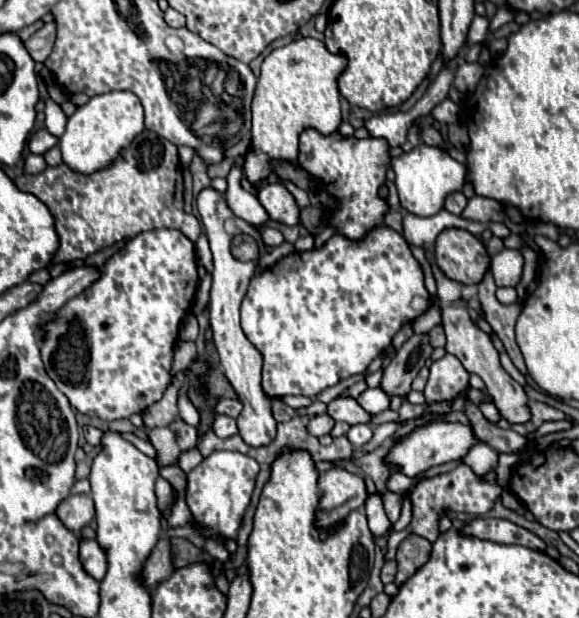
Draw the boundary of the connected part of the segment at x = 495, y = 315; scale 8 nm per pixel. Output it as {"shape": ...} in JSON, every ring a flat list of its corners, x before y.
{"shape":[[488,272,484,276,484,280,478,284,478,300,480,300,480,308,484,312,484,318,486,322,492,326,492,330,498,334,498,338,502,340,508,356,512,358,514,366,518,368,518,372,522,376,528,374,526,370,526,364,524,364,524,358,522,358,522,352,514,340,514,326,516,326,516,320,522,312,522,306,520,304,500,304,494,296,496,292,496,284,492,280,492,274]]}

